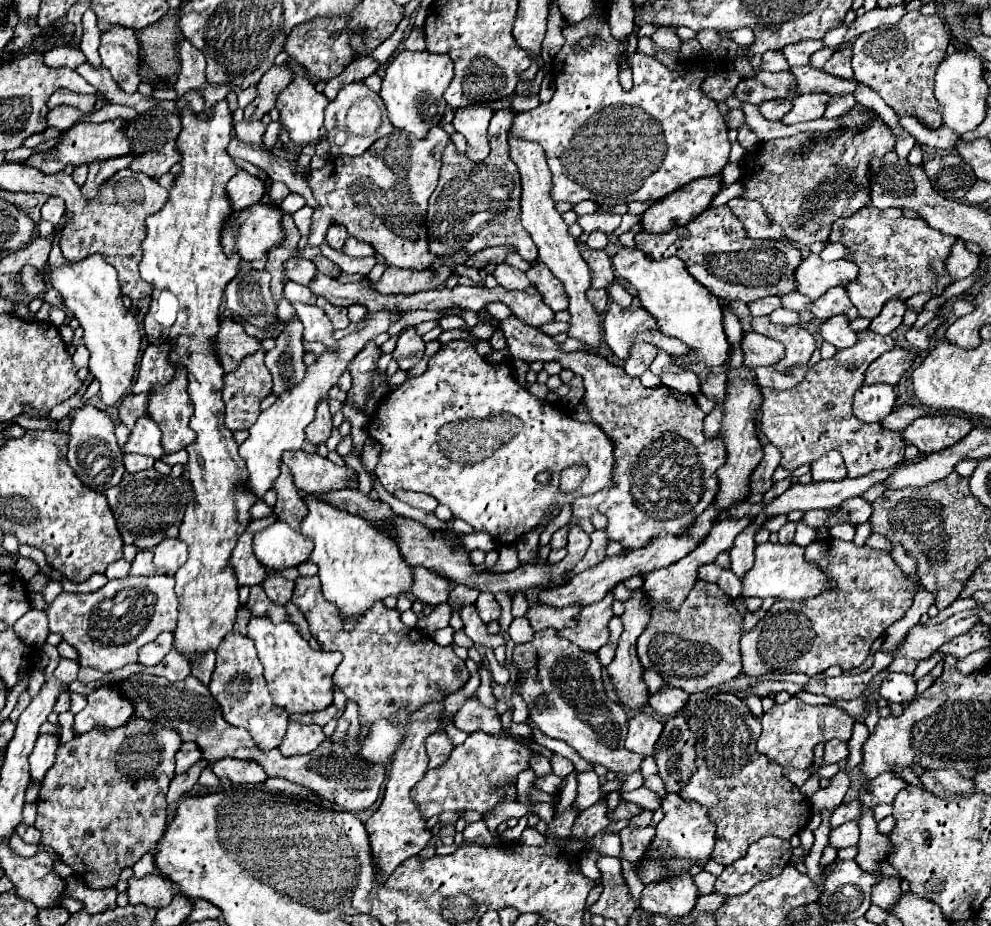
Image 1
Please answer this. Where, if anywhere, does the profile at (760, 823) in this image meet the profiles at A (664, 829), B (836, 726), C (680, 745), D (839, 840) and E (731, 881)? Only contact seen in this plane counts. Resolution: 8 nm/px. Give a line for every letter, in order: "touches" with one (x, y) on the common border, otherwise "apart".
A: touches (707, 817)
B: touches (763, 752)
C: touches (694, 752)
D: apart
E: touches (753, 843)

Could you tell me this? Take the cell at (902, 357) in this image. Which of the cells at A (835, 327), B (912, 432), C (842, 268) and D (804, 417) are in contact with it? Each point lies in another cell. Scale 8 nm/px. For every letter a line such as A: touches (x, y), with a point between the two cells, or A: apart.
A: apart
B: apart
C: apart
D: touches (873, 361)

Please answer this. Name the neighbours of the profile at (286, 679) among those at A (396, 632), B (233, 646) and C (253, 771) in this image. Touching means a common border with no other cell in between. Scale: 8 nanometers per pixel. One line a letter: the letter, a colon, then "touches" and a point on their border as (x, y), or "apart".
A: touches (338, 665)
B: touches (265, 677)
C: apart

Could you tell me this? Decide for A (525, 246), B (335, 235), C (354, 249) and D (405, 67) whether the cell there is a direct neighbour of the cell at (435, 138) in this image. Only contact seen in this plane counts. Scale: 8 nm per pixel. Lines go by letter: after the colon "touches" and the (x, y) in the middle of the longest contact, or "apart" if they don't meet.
A: touches (426, 213)
B: touches (340, 226)
C: touches (364, 242)
D: touches (415, 136)

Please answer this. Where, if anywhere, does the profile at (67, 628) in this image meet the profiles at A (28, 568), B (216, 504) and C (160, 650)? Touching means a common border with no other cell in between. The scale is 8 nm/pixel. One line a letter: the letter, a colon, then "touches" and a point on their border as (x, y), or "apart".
A: apart
B: touches (178, 604)
C: touches (152, 641)

